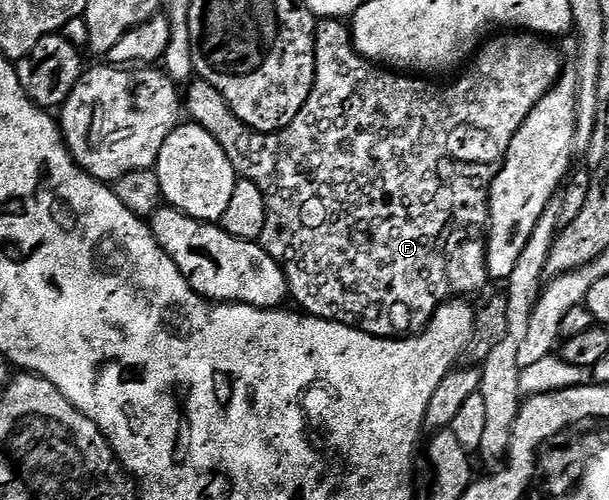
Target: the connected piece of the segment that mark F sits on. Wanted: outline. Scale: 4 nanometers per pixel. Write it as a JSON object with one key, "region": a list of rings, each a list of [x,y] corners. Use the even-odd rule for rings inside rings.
{"region":[[[326,18],[317,25],[314,33],[314,85],[300,114],[296,114],[292,123],[282,131],[255,132],[253,128],[240,122],[240,118],[232,114],[228,102],[224,102],[220,90],[216,90],[216,86],[212,86],[212,82],[207,80],[195,78],[189,81],[184,92],[184,108],[185,111],[186,108],[190,111],[189,119],[193,123],[208,130],[208,134],[212,134],[216,142],[220,142],[224,154],[228,154],[232,162],[235,173],[241,179],[250,180],[260,186],[266,199],[266,221],[260,243],[262,249],[284,270],[290,287],[289,295],[299,304],[295,305],[307,316],[318,316],[321,320],[346,324],[350,328],[367,332],[369,336],[405,338],[421,332],[434,316],[439,304],[445,304],[455,294],[478,292],[488,284],[486,241],[490,223],[490,187],[498,169],[506,160],[508,146],[512,146],[516,130],[520,130],[536,102],[540,102],[540,98],[544,98],[544,94],[548,94],[552,86],[558,83],[564,65],[557,50],[550,45],[553,43],[549,39],[537,34],[498,34],[487,39],[479,47],[469,67],[458,74],[463,76],[456,77],[451,84],[433,84],[430,81],[433,79],[419,78],[414,74],[399,74],[365,60],[354,48],[351,29],[342,24],[345,23],[341,19]]]}

